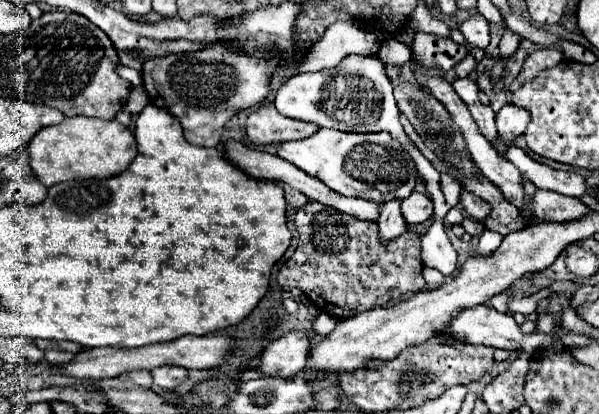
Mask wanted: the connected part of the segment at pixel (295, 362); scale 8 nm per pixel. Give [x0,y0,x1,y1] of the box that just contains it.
[256,331,310,377]

